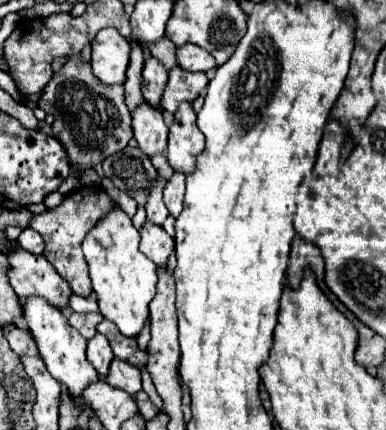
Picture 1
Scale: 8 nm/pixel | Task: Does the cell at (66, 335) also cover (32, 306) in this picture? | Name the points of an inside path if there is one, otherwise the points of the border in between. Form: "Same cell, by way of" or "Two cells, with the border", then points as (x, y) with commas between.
Same cell, by way of (40, 332)

